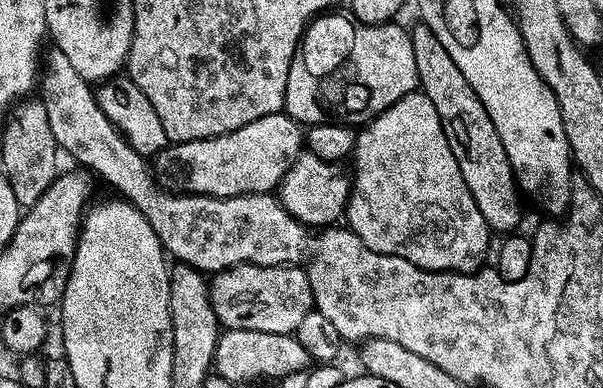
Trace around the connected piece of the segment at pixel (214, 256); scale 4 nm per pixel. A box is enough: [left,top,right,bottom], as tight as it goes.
[42,50,310,276]

